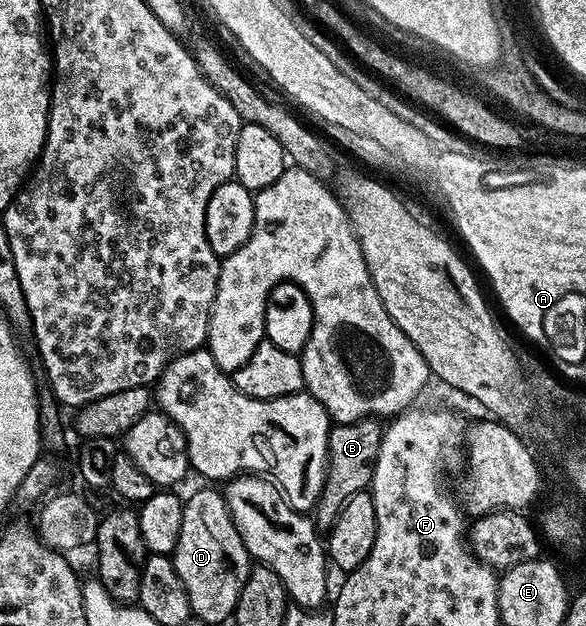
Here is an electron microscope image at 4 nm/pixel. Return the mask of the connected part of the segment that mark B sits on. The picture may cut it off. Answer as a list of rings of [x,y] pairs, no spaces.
[[[375,417],[353,423],[336,423],[333,426],[328,434],[328,469],[324,474],[324,488],[314,508],[314,523],[317,528],[331,527],[342,505],[346,505],[346,501],[354,497],[354,493],[365,490],[371,484],[383,436],[384,427],[381,420]]]

